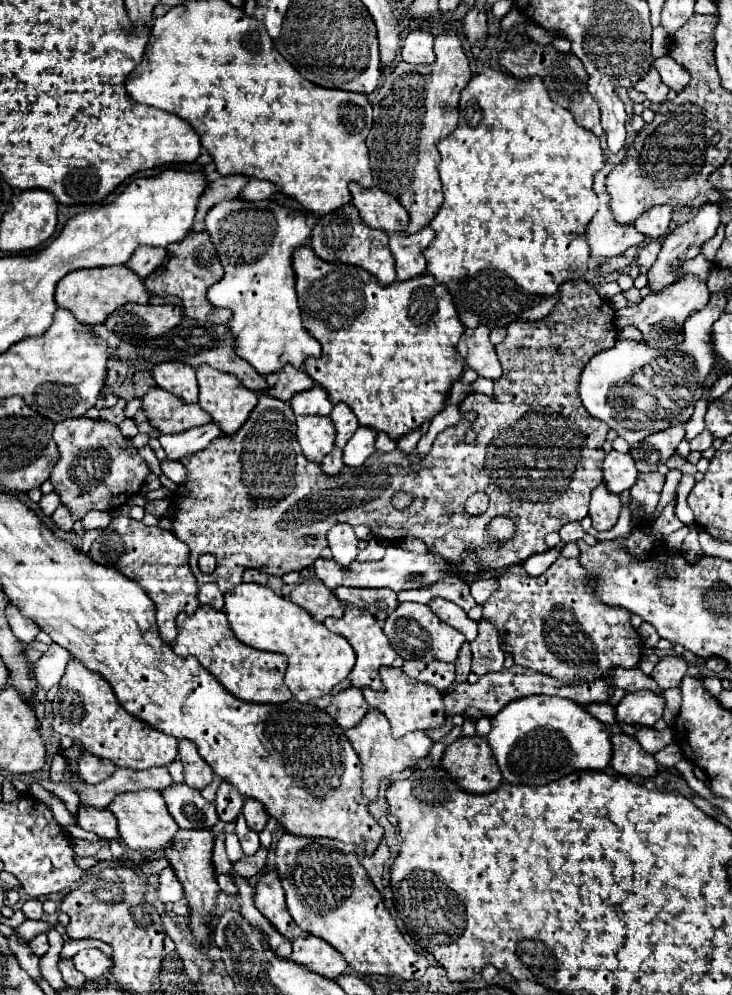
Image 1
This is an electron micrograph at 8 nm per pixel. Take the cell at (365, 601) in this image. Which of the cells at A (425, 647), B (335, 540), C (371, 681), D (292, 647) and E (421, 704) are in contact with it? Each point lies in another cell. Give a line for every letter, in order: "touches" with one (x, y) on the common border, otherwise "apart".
A: touches (391, 613)
B: apart
C: touches (366, 611)
D: apart
E: apart

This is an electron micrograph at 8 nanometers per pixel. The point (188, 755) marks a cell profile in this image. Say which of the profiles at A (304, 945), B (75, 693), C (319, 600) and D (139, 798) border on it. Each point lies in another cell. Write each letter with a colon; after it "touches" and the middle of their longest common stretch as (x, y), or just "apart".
A: apart
B: touches (177, 749)
C: apart
D: apart

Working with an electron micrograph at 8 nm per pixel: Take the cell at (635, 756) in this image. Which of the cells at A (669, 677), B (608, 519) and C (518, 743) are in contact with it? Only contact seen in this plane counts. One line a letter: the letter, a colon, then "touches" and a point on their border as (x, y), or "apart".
A: apart
B: apart
C: touches (611, 751)

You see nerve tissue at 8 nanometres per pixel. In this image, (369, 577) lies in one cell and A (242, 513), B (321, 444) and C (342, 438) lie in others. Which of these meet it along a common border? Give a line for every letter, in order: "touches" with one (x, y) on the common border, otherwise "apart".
A: touches (457, 563)
B: apart
C: apart

